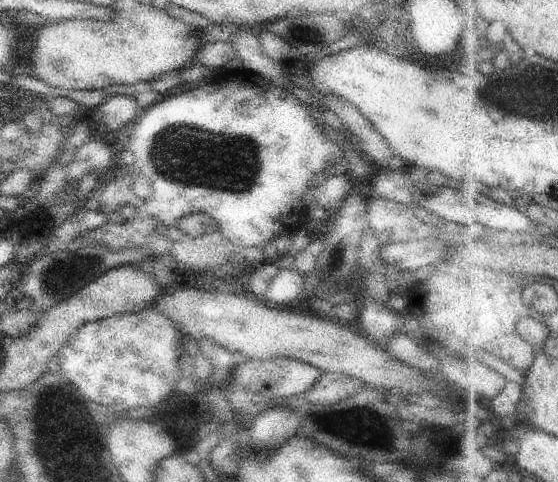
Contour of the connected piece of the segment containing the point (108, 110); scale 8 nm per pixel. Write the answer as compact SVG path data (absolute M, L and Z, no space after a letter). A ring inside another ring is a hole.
M112 95L100 105L104 123L114 132L135 123L143 110L133 97L126 95Z

